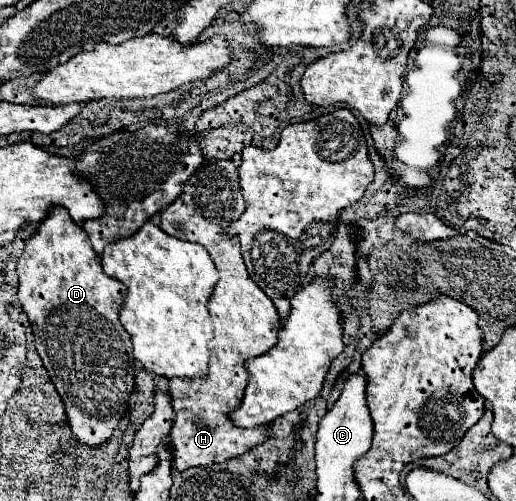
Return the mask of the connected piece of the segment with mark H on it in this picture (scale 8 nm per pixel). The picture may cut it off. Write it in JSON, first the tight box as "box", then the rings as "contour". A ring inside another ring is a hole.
{"box":[161,161,283,471],"contour":[[[233,161],[203,163],[185,183],[183,193],[161,213],[161,229],[181,241],[203,245],[221,275],[213,297],[209,299],[209,313],[215,323],[215,337],[211,341],[209,377],[205,379],[171,379],[169,395],[173,399],[173,433],[169,433],[177,471],[191,469],[193,465],[225,463],[233,457],[267,441],[267,425],[243,429],[233,425],[229,413],[241,405],[247,387],[245,361],[259,357],[277,345],[277,331],[283,321],[269,301],[269,297],[249,277],[237,239],[225,239],[223,229],[229,221],[241,217],[245,199],[239,189],[239,173]]]}

